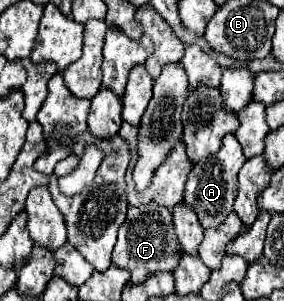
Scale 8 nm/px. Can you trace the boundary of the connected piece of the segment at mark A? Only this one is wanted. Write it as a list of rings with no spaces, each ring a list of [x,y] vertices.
[[[225,135],[223,147],[215,157],[203,159],[193,165],[193,171],[185,185],[185,203],[191,209],[195,209],[203,229],[219,227],[223,219],[227,219],[227,215],[233,211],[233,201],[237,197],[237,173],[243,163],[245,163],[245,157],[239,141],[235,139],[235,135]]]

